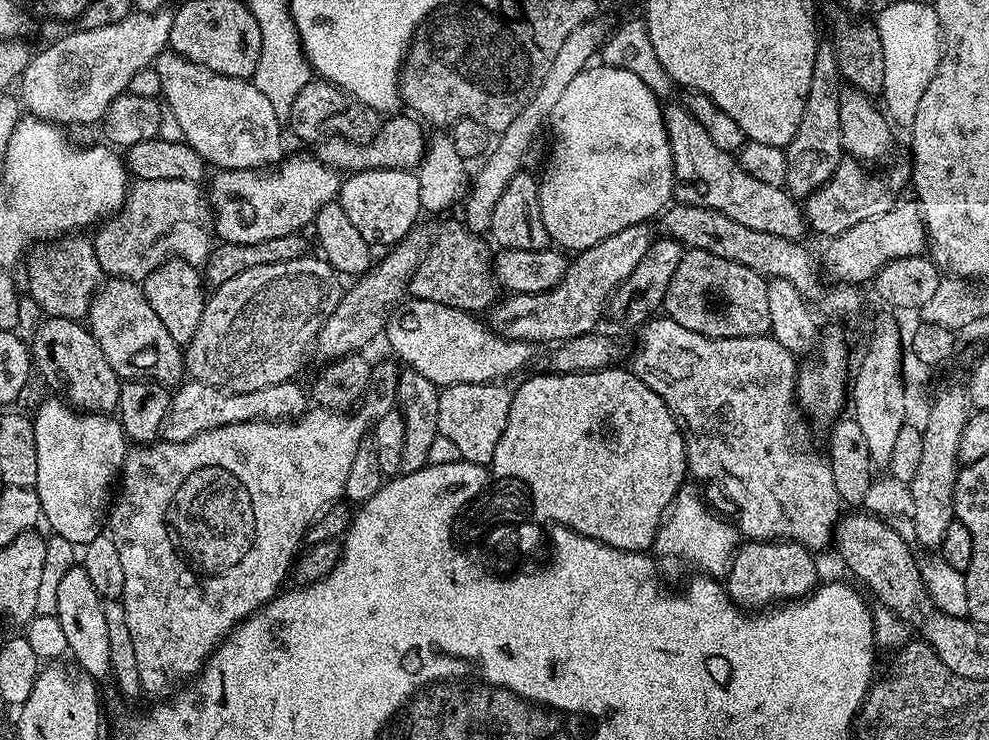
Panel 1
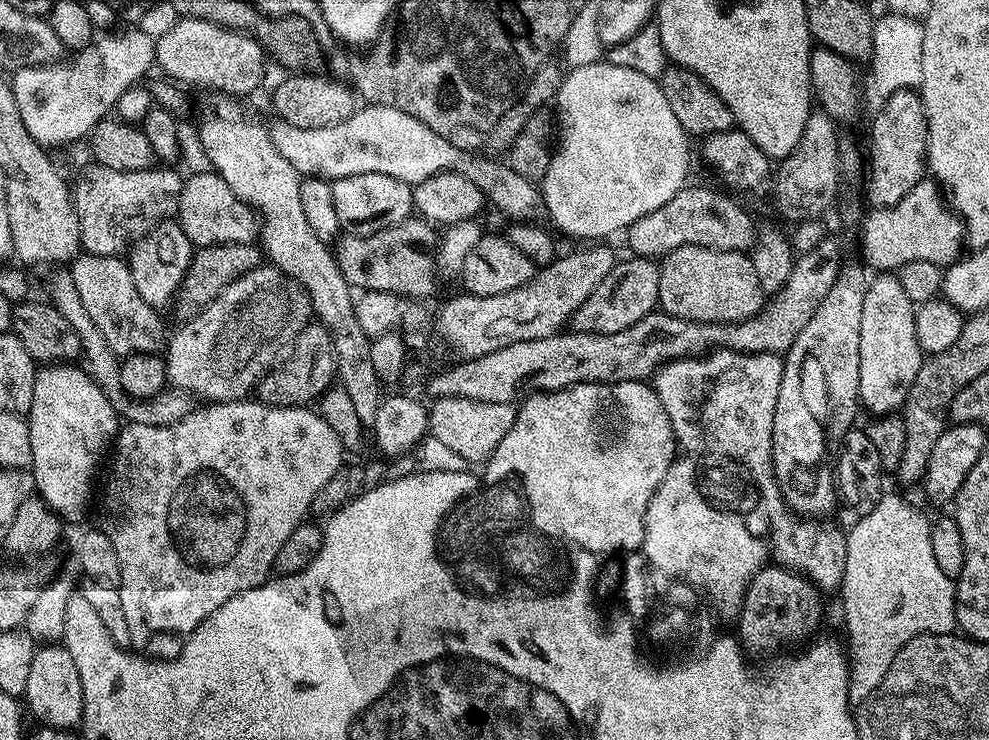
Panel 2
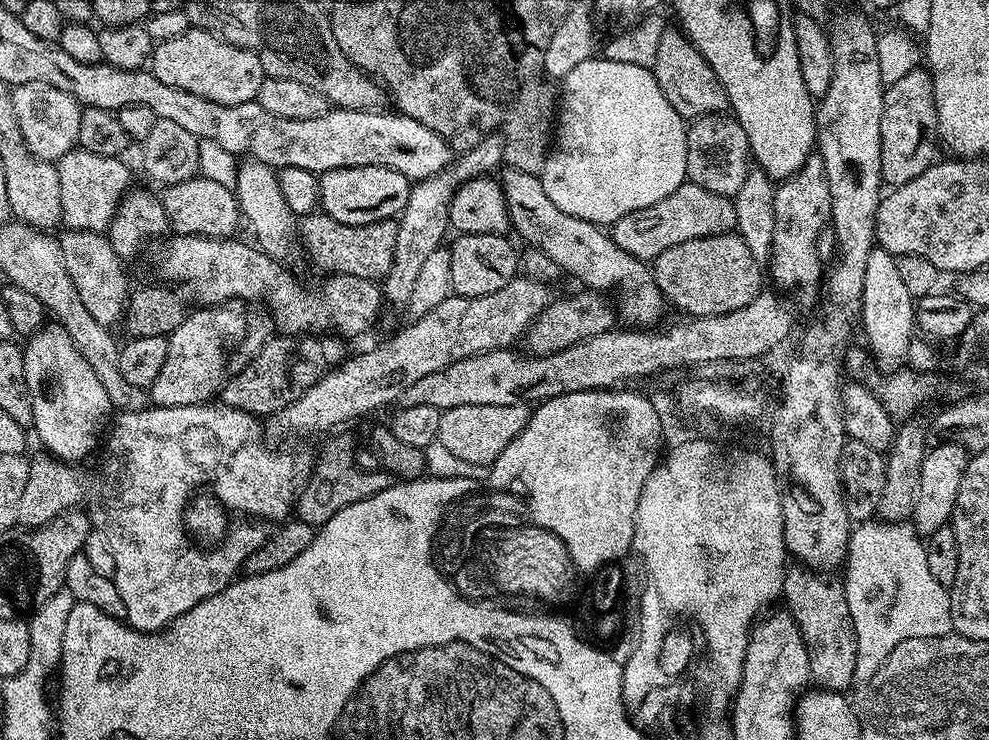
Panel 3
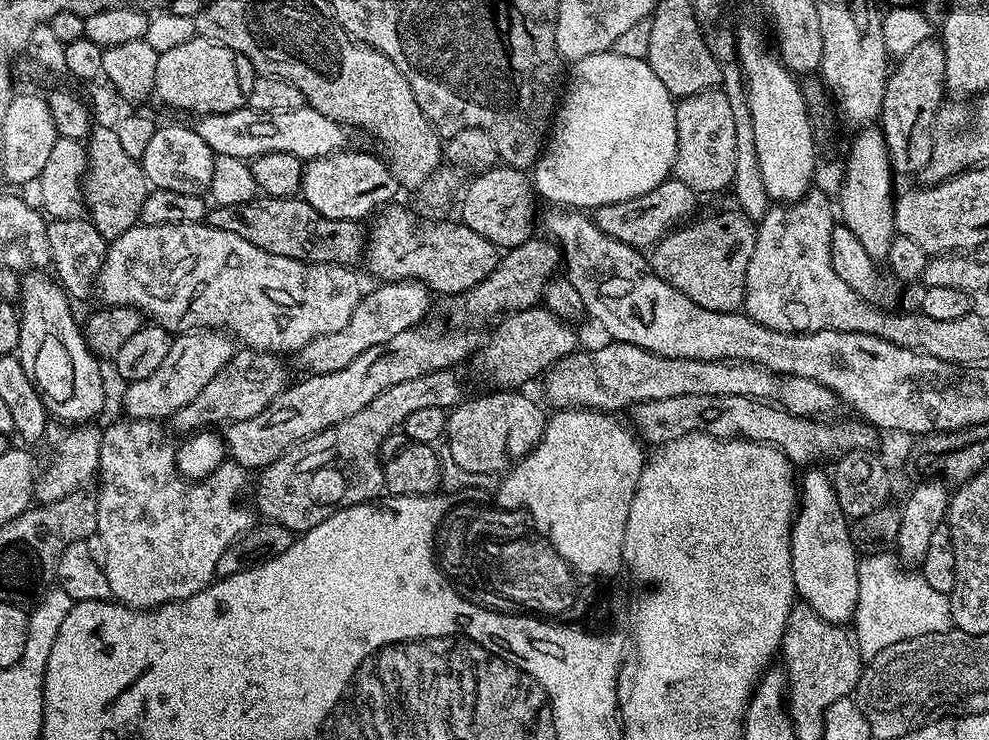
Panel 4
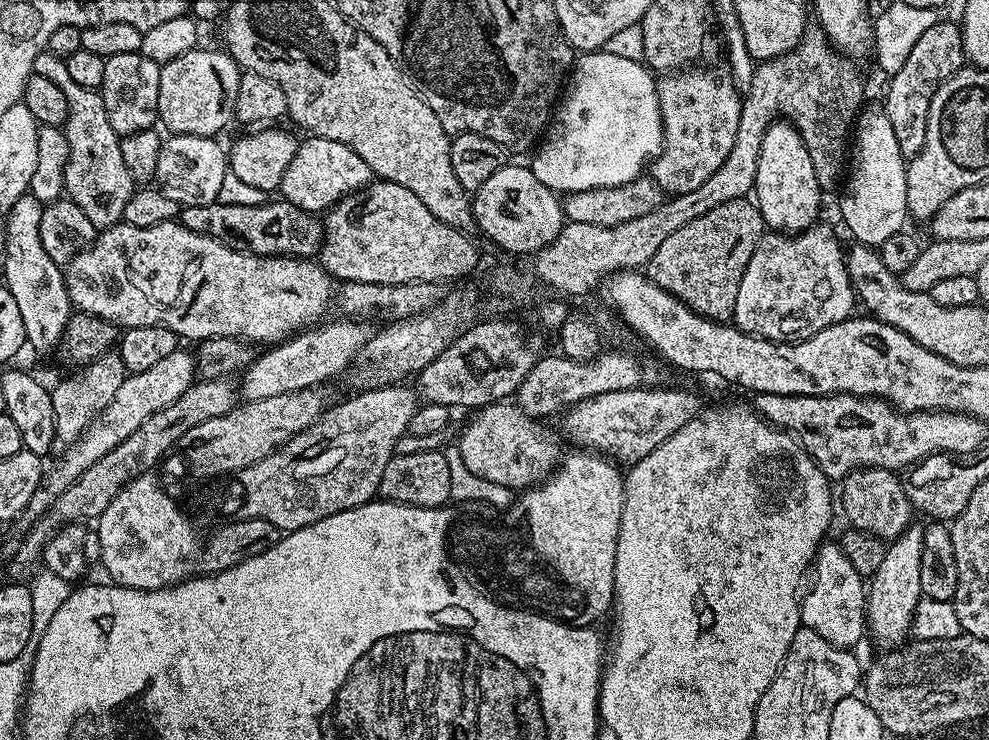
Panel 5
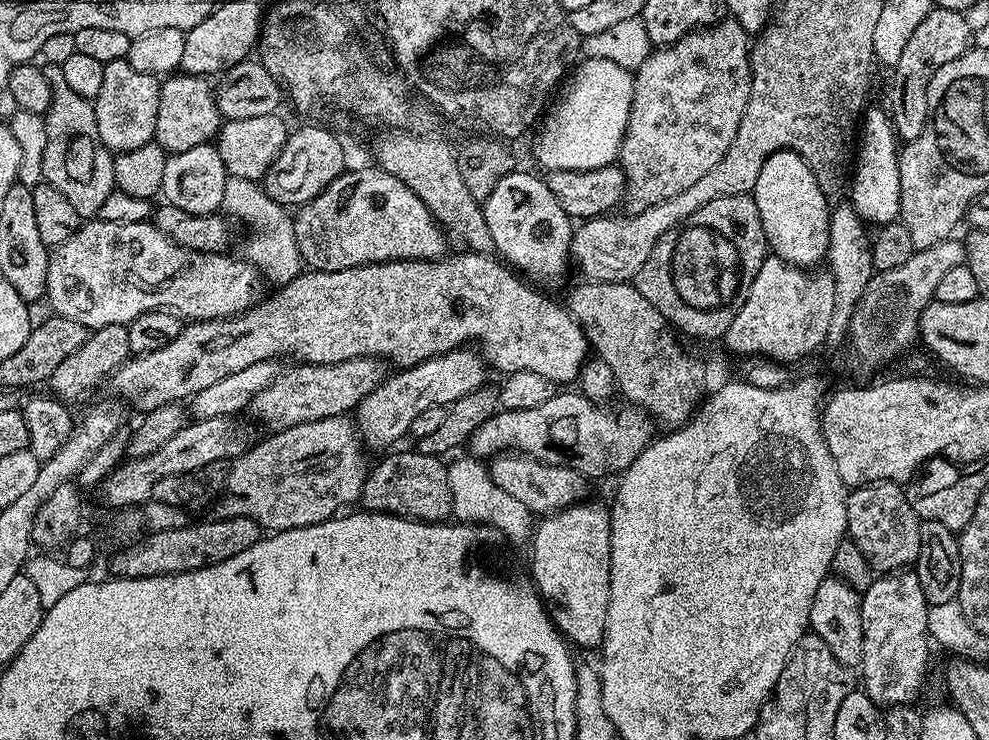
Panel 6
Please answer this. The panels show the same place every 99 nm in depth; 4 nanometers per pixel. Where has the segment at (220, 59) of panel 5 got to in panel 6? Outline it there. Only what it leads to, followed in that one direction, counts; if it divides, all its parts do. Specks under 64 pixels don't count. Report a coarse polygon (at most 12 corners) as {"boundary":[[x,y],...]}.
{"boundary":[[205,77],[161,83],[155,143],[171,154],[215,141]]}

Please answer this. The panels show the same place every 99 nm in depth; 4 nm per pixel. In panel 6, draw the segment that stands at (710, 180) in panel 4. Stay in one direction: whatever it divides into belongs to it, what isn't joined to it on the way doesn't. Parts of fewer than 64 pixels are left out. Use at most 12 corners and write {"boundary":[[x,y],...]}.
{"boundary":[[717,19],[635,69],[618,166],[642,209],[730,150],[750,33]]}

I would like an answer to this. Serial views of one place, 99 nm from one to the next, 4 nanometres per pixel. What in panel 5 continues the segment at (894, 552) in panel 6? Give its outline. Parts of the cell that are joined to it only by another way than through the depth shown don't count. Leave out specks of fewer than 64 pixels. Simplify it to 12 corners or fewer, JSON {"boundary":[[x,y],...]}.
{"boundary":[[856,468],[838,484],[851,527],[886,542],[914,520],[903,479]]}

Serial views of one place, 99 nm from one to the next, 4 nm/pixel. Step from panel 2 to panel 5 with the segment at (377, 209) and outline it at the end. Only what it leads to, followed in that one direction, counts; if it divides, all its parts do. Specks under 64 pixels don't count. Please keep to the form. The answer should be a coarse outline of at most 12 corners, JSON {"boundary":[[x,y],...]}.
{"boundary":[[309,135],[279,195],[327,213],[368,187],[370,166],[337,140]]}

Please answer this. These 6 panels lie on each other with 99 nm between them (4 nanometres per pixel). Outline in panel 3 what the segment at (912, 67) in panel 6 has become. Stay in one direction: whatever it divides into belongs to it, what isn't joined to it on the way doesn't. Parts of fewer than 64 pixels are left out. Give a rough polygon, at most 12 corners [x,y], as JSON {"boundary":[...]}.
{"boundary":[[916,67],[887,85],[884,184],[937,163],[932,75]]}

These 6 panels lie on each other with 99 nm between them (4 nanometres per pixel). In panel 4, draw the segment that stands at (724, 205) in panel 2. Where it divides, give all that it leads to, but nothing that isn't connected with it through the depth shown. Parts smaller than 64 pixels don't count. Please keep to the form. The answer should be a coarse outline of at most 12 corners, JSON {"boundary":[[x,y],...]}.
{"boundary":[[669,178],[595,209],[602,234],[648,250],[693,215],[697,193]]}

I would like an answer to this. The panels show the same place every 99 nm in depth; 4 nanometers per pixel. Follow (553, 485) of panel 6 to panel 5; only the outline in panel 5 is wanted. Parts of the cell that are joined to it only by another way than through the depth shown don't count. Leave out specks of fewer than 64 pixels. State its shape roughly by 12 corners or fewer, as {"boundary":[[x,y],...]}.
{"boundary":[[516,402],[473,411],[474,474],[513,490],[552,476],[556,444]]}

